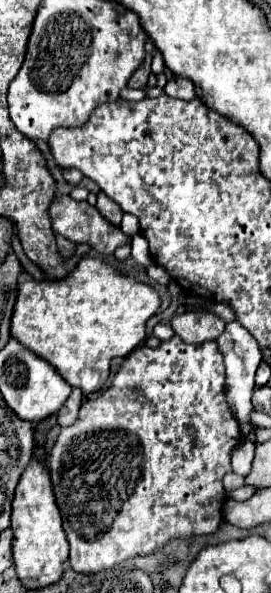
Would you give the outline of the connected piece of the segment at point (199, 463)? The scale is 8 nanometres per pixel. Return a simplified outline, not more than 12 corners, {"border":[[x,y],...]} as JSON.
{"border":[[216,341],[130,353],[48,457],[78,573],[222,523]]}

